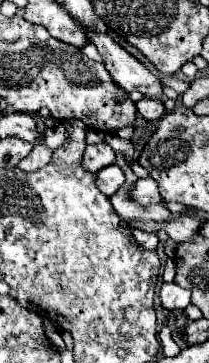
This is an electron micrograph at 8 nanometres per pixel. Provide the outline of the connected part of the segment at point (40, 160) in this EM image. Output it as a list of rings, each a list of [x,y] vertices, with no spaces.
[[[38,143],[38,145],[34,145],[32,151],[18,163],[18,167],[20,167],[22,171],[36,171],[36,169],[44,167],[44,165],[50,161],[50,157],[52,157],[52,149],[50,149],[48,145],[44,145],[44,143]]]

